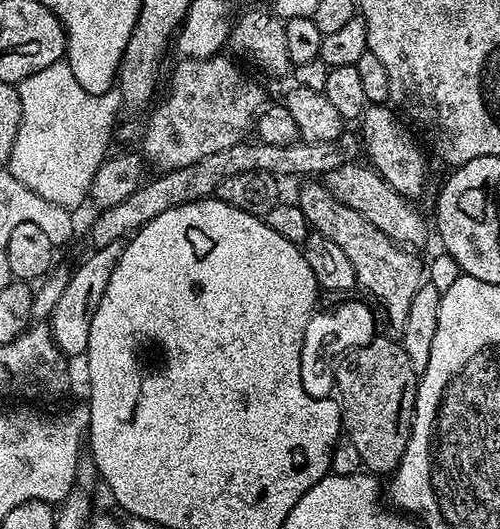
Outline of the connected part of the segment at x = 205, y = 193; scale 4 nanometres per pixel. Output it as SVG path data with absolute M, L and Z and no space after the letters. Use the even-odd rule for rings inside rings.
M345 129L335 140L298 141L289 147L277 147L276 144L265 144L260 141L242 141L225 151L209 155L195 164L185 168L162 172L153 181L144 182L135 189L133 195L123 200L117 207L102 210L91 227L91 239L96 248L107 246L111 242L120 242L123 238L138 232L157 215L175 206L202 200L212 196L215 189L227 177L245 171L259 170L269 172L276 177L283 175L309 175L305 177L321 177L342 165L356 162L361 155L361 139L358 132Z

